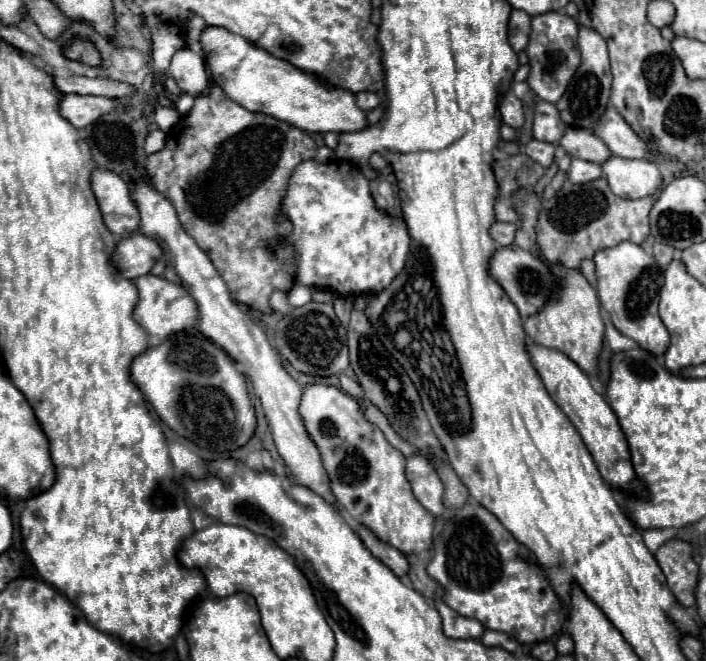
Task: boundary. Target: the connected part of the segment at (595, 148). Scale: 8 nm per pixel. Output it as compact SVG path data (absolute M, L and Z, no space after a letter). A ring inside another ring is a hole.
M567 128L559 144L573 158L589 160L595 164L603 164L607 158L611 158L611 150L607 148L607 144L599 136L595 136L591 130Z

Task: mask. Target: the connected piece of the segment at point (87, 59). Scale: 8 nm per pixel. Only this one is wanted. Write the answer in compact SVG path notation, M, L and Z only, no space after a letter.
M73 40L73 44L63 48L63 52L65 52L67 58L81 60L81 62L85 62L89 66L97 66L101 62L99 52L89 42L85 42L85 40Z

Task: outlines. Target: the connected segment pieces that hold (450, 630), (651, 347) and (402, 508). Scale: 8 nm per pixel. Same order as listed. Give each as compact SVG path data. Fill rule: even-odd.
M435 594L435 608L443 618L443 632L449 638L479 638L483 634L483 624L473 618L463 618L457 612L453 612L441 594ZM459 616L459 620L457 620Z
M621 242L597 252L593 262L597 266L597 294L601 306L609 312L613 326L651 354L663 354L669 346L669 332L657 312L659 290L663 286L663 272L657 260L639 244Z
M313 384L303 388L299 410L309 416L307 428L321 448L321 458L331 476L331 490L337 502L353 518L373 530L379 540L385 540L403 554L409 556L427 550L433 540L435 518L411 492L411 484L405 476L405 456L385 440L375 424L367 422L359 402L335 386ZM323 424L329 426L329 432L323 432Z

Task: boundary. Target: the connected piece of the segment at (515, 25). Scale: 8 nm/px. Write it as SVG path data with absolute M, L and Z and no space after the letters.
M513 10L509 20L509 42L515 52L525 50L531 34L531 16L523 10Z

